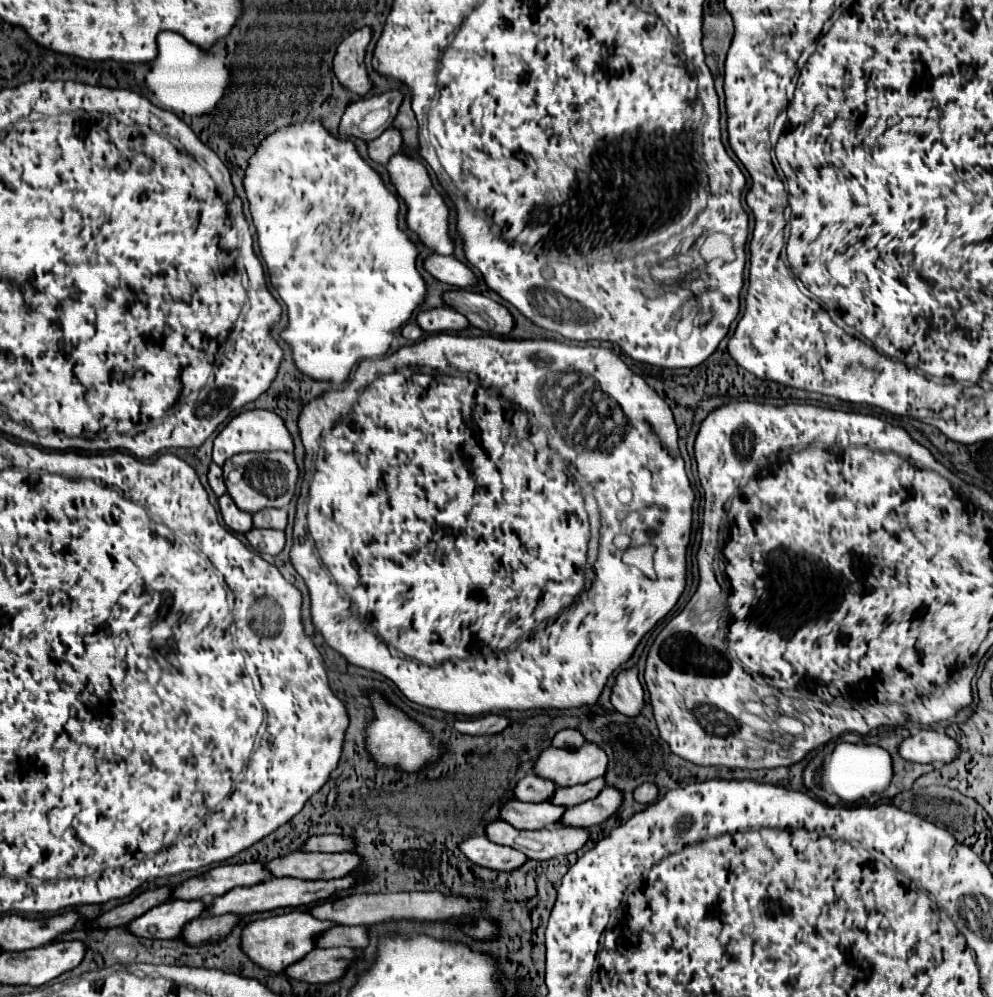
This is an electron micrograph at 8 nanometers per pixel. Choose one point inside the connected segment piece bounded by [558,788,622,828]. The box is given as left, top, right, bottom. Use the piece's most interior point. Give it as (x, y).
(595, 811)

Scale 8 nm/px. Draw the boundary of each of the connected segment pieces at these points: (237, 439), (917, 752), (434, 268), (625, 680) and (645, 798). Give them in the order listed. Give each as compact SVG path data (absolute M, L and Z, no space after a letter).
M248 410L248 412L242 412L238 416L234 416L224 426L224 430L214 438L212 460L218 466L222 466L234 454L240 454L240 452L270 452L270 450L284 450L284 452L294 450L292 438L290 438L282 418L274 412L268 412L268 410Z
M922 728L918 734L904 738L898 752L908 762L952 762L960 752L960 746L944 732Z
M430 254L424 260L424 270L432 274L436 280L446 282L456 288L468 288L476 284L476 276L472 270L468 270L460 260L454 256L440 256L440 254Z
M624 670L612 688L612 704L624 716L638 716L644 708L644 690L638 680L638 670Z
M644 782L642 786L638 786L632 794L634 794L634 800L636 802L642 802L642 804L650 804L656 800L656 786L652 786L650 782Z

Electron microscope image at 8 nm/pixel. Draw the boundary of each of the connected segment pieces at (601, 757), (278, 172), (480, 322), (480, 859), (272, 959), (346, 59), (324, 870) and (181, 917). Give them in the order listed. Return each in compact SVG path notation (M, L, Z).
M584 744L580 750L546 748L534 762L534 774L552 780L556 786L586 784L604 774L608 758L604 750L592 744Z
M302 122L270 134L258 146L254 164L250 158L244 176L250 212L258 230L260 256L272 276L272 284L288 306L290 322L282 332L282 338L292 346L294 362L300 372L314 380L328 380L334 384L346 382L350 370L360 360L368 356L384 356L394 332L408 322L426 294L424 280L416 270L418 250L408 234L398 227L397 196L386 188L378 172L374 172L364 160L358 160L362 158L356 154L350 140L330 136L320 122Z
M452 290L442 294L442 302L460 312L462 316L466 316L472 326L484 332L488 330L492 334L506 336L512 330L514 320L510 312L492 298L468 290Z
M486 836L468 838L458 844L460 852L474 864L490 868L490 870L514 870L526 862L524 854L518 850L510 850L508 846L500 846L490 842Z
M290 912L282 916L272 918L260 918L252 920L242 928L242 952L260 968L270 972L282 972L292 962L298 962L304 958L310 950L314 950L314 938L316 934L328 930L332 922L322 922L318 918L312 918L308 912Z
M356 30L354 34L350 34L346 40L340 42L332 64L340 86L360 96L364 96L370 90L368 72L364 68L364 54L370 38L370 30Z
M290 852L282 858L266 862L264 868L272 878L300 878L300 880L332 880L350 874L356 868L356 854L302 854Z
M172 900L160 906L154 906L140 918L132 920L126 928L130 934L140 938L156 938L156 940L172 940L180 936L180 930L186 922L194 920L204 912L202 902L186 902Z

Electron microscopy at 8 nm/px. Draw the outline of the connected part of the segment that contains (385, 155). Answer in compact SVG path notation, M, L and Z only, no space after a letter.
M388 128L382 136L368 142L368 156L376 164L386 164L402 146L402 136L396 128Z

